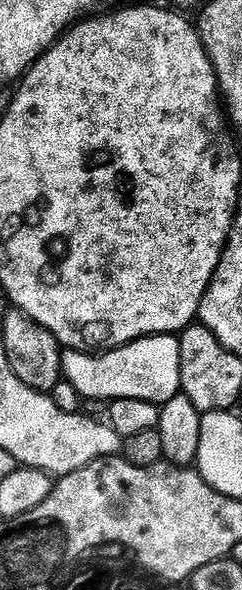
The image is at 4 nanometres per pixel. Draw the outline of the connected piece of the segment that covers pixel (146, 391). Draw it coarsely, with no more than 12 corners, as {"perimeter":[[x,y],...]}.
{"perimeter":[[170,335],[98,354],[60,351],[63,376],[97,400],[155,402],[176,379]]}

